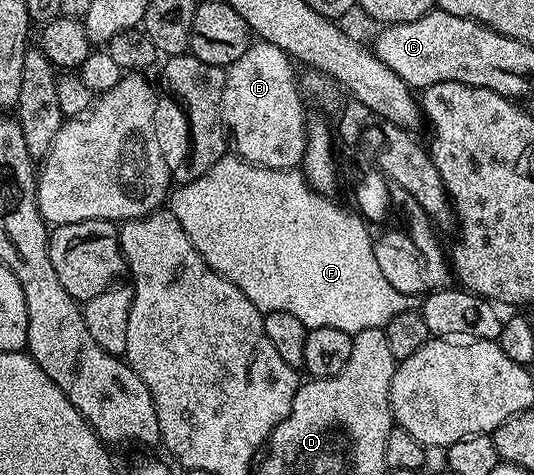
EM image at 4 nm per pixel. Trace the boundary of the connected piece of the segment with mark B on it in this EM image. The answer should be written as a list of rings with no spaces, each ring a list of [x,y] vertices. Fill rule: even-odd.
[[[262,41],[252,42],[237,61],[225,68],[227,76],[221,97],[223,126],[234,154],[246,163],[282,171],[302,164],[309,119],[303,116],[304,100],[294,69],[290,55],[277,49],[277,45]]]

